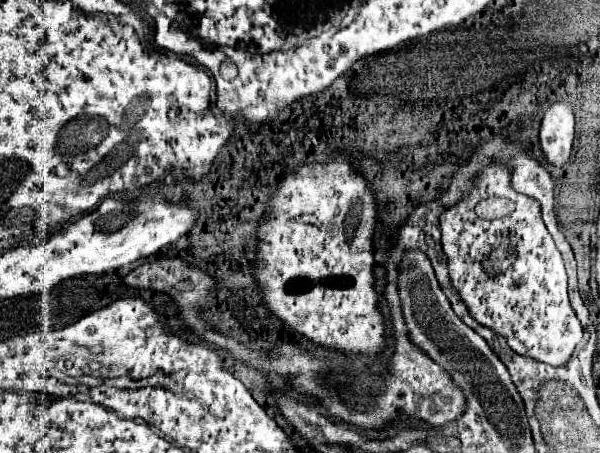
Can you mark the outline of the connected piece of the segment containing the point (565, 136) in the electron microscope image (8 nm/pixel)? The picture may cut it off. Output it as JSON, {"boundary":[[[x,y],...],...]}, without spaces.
{"boundary":[[[556,102],[544,114],[540,126],[540,148],[552,166],[564,166],[570,160],[574,142],[574,108]]]}

